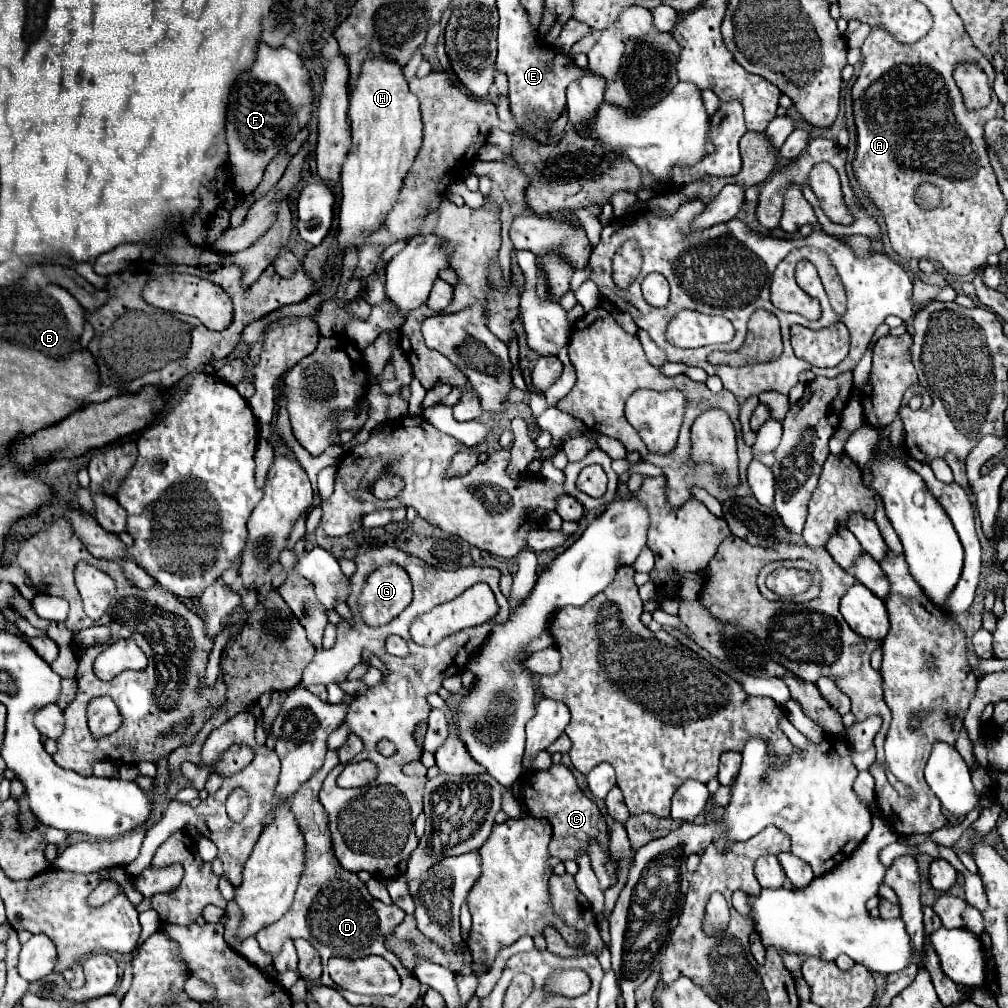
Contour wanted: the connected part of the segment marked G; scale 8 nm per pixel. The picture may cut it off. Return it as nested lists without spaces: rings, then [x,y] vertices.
[[[384,566],[370,574],[360,594],[360,614],[368,626],[388,624],[412,600],[408,574],[398,566]]]

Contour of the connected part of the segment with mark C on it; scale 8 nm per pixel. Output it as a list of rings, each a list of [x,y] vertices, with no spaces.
[[[556,764],[550,770],[542,772],[536,770],[534,774],[526,774],[520,780],[524,780],[524,802],[522,806],[526,810],[532,810],[534,816],[548,818],[552,824],[552,840],[550,840],[550,854],[558,856],[560,860],[576,860],[580,850],[586,850],[588,842],[596,838],[600,846],[604,846],[608,854],[608,830],[606,822],[598,810],[598,806],[584,796],[584,792],[578,788],[572,772],[564,764]]]

